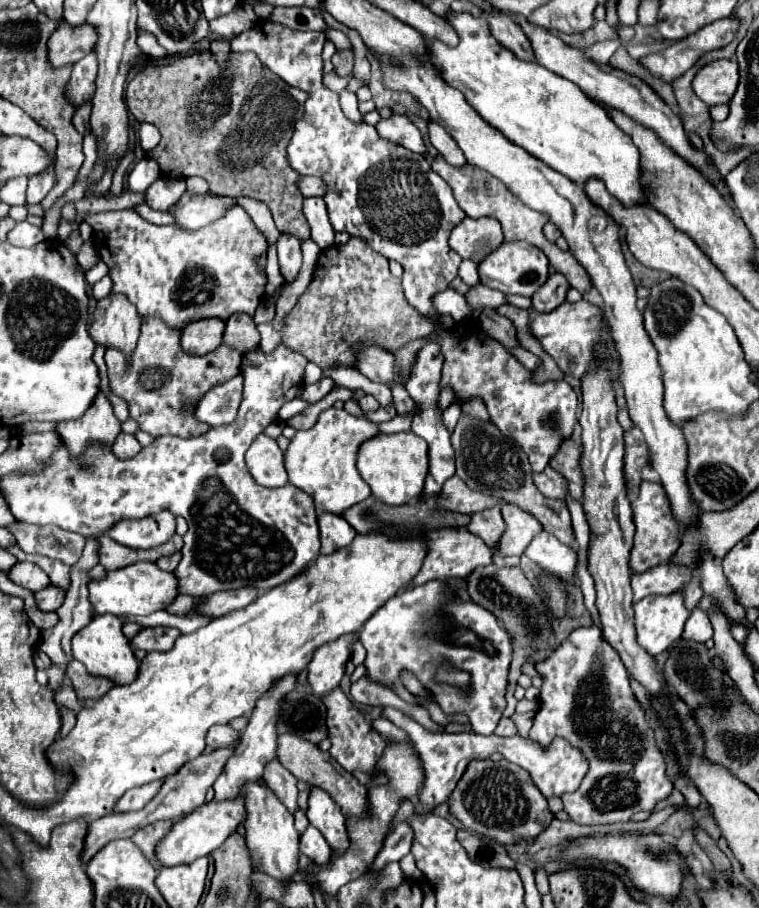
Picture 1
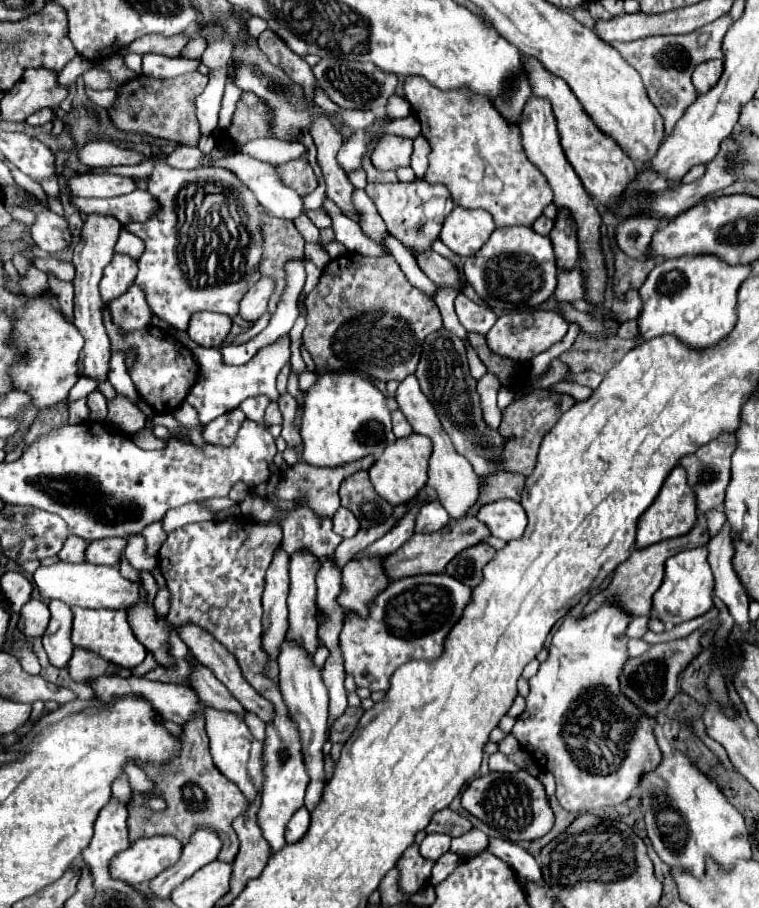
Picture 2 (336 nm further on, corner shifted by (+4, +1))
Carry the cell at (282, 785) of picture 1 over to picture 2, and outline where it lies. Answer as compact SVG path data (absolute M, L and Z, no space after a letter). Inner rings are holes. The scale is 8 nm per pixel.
M195 661L193 677L191 677L191 687L199 693L199 697L205 705L219 709L219 711L231 711L241 719L245 717L243 705L217 681L217 677L207 667L203 667L197 661Z

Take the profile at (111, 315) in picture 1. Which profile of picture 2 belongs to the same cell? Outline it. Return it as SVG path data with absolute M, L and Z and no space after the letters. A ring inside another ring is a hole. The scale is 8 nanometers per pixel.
M115 255L113 261L105 267L103 279L101 279L101 297L105 303L111 303L115 297L121 297L127 293L127 289L133 285L137 273L137 261L129 255Z

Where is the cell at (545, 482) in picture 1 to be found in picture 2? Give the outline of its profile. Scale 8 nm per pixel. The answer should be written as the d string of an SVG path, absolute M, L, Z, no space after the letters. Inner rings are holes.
M501 471L497 475L491 475L489 479L485 479L483 497L479 497L479 501L469 509L469 513L475 515L481 505L491 503L491 501L499 501L499 499L519 501L519 497L523 493L525 479L527 477L523 477L521 473L509 473L509 471Z

